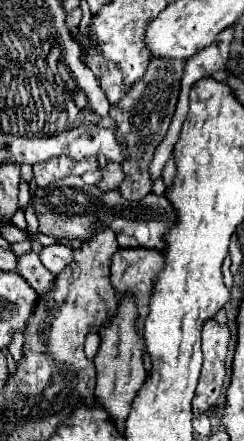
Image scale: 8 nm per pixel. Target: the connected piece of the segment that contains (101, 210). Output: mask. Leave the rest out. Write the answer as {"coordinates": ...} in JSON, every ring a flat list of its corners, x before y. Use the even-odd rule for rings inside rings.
{"coordinates":[[67,176,47,188,35,188,33,206,41,234,67,240,87,240,95,232,95,224,101,222,117,234,121,248,143,246,151,250,163,250,163,234,177,220,177,214,165,196,149,194,141,202,129,202,119,192,101,192,97,186,87,186,79,176],[139,226,145,226,149,230,149,238,145,242,139,242,135,236]]}

